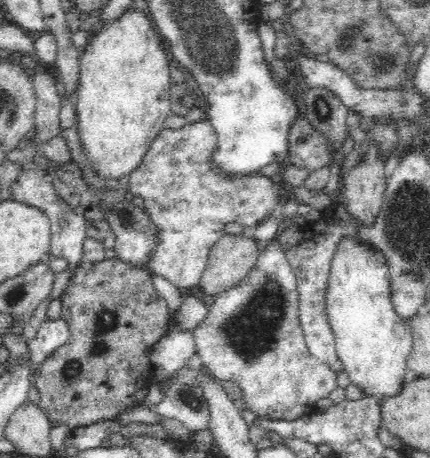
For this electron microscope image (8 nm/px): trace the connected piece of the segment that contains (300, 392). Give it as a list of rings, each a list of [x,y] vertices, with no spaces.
[[[273,237],[267,241],[253,269],[238,286],[218,293],[214,303],[208,306],[207,315],[194,329],[196,354],[213,376],[221,381],[233,382],[243,393],[246,408],[258,418],[295,422],[309,411],[309,405],[329,397],[338,386],[338,373],[326,364],[319,363],[306,346],[301,329],[298,308],[298,289],[295,274],[288,263],[286,253]]]

